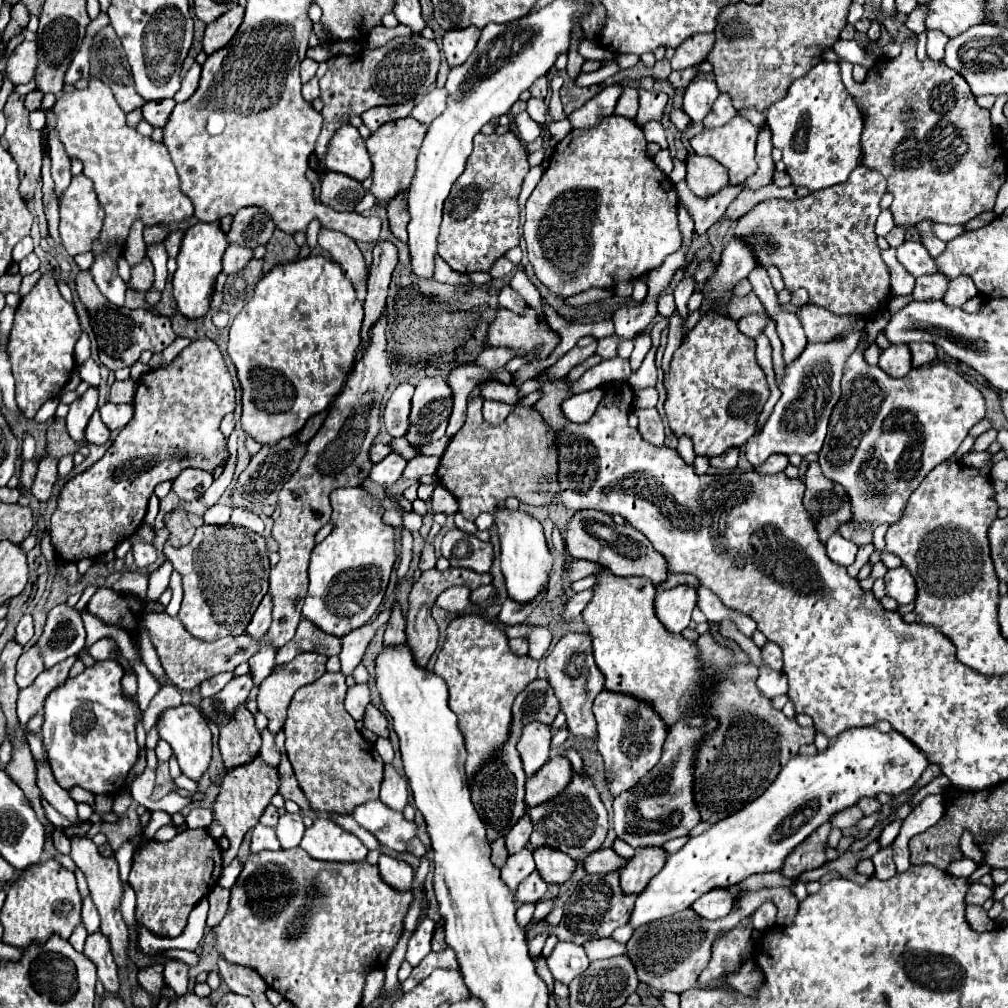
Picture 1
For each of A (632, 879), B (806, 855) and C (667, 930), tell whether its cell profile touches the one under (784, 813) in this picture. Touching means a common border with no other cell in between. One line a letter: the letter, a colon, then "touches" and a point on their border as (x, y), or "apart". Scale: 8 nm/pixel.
A: touches (654, 876)
B: touches (800, 844)
C: touches (662, 918)

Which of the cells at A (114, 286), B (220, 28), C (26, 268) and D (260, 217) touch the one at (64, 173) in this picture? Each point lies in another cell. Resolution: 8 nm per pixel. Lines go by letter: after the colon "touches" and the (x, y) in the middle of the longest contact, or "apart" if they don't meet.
A: touches (57, 135)
B: apart
C: apart
D: apart

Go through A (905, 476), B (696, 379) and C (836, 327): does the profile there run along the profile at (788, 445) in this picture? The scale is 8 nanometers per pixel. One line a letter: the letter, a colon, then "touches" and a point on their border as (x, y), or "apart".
A: touches (840, 394)
B: touches (750, 436)
C: touches (836, 336)

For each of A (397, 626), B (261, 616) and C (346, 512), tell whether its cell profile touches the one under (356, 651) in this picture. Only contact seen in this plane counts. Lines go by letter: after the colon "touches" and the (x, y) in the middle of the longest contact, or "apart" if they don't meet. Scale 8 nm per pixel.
A: touches (390, 616)
B: apart
C: touches (355, 629)

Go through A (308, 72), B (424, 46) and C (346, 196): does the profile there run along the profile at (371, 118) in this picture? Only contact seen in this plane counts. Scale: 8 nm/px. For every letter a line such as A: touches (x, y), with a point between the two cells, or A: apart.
A: apart
B: touches (385, 105)
C: apart

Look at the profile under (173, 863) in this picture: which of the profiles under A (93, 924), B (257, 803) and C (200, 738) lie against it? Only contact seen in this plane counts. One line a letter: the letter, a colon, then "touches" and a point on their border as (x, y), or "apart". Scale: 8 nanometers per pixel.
A: apart
B: touches (222, 859)
C: apart

